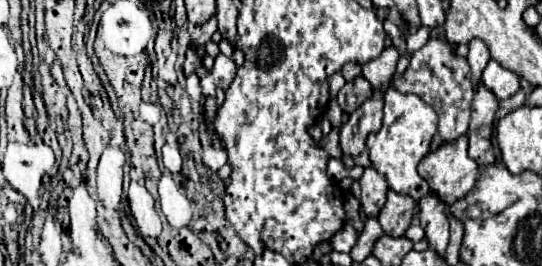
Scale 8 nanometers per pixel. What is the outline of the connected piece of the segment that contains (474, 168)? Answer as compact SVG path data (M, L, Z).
M460 136L452 142L442 142L436 150L428 152L424 156L424 160L420 160L418 172L430 184L430 190L436 192L446 204L452 204L454 200L466 196L474 188L474 184L480 176L478 164L468 156L468 138L466 136Z

